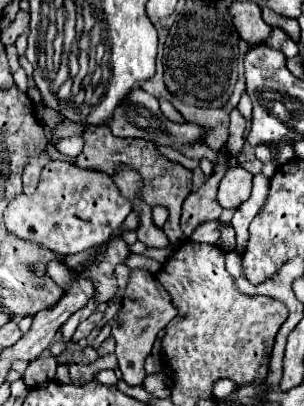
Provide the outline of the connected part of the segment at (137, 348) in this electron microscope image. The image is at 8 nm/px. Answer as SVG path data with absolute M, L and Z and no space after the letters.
M132 270L128 278L128 286L124 290L122 298L122 308L118 312L116 322L112 324L112 336L116 340L116 358L118 358L118 368L122 372L122 380L130 386L142 384L146 372L144 372L144 360L148 358L152 344L158 336L158 332L176 316L176 308L170 300L170 294L166 288L158 282L154 274L148 270Z

